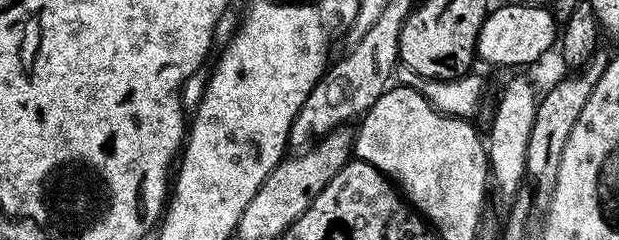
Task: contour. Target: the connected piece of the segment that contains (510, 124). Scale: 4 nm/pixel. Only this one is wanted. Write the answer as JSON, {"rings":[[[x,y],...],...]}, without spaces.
{"rings":[[[517,77],[514,81],[509,81],[505,85],[505,90],[501,93],[501,98],[497,101],[497,110],[493,113],[493,122],[489,125],[489,137],[487,133],[487,156],[489,158],[489,168],[491,170],[492,188],[497,188],[497,197],[504,203],[512,202],[518,193],[522,192],[522,181],[526,178],[525,164],[527,163],[527,143],[531,135],[531,127],[535,123],[535,111],[539,100],[538,90],[533,90],[533,85],[523,78]]]}

